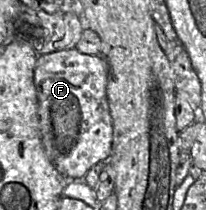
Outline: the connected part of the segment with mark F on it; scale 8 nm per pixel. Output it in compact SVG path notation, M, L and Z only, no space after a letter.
M76 48L39 56L34 70L37 92L40 138L45 152L57 170L66 178L85 176L98 162L107 162L113 140L112 119L107 100L108 65L100 55L88 55Z

